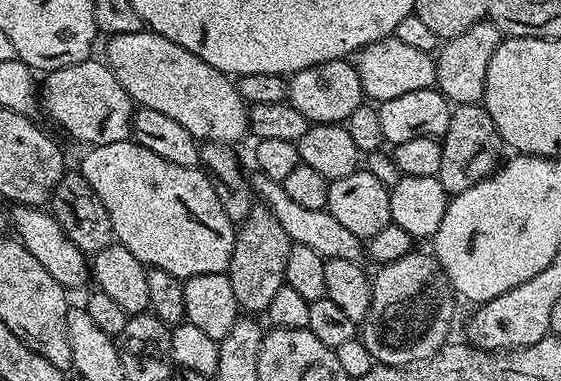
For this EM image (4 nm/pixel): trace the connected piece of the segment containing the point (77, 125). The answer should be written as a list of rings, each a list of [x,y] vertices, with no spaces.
[[[97,57],[55,69],[44,76],[39,87],[39,103],[73,139],[89,147],[111,145],[130,138],[135,104],[123,85],[109,71],[109,64]]]

